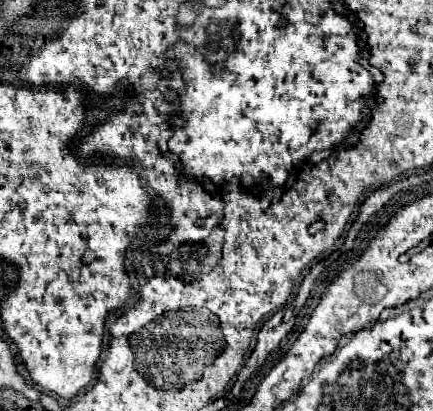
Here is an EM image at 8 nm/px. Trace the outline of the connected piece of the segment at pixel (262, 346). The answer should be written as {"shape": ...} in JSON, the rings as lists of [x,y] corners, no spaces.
{"shape":[[[277,311],[259,331],[257,337],[257,347],[253,351],[253,359],[265,359],[279,343],[281,339],[287,335],[285,323],[283,323],[283,313]]]}

